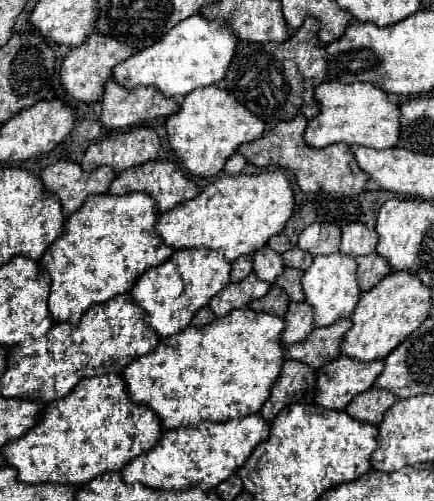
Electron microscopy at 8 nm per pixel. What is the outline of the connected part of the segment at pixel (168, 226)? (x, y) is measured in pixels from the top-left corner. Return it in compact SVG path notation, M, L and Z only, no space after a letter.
M282 170L274 172L262 172L262 174L240 174L240 176L226 176L210 186L206 186L196 198L182 202L170 212L160 214L158 222L158 236L166 246L172 246L176 250L182 248L208 248L208 250L222 250L228 262L234 262L240 256L254 254L262 246L268 244L268 240L276 234L280 234L290 220L294 212L294 190Z

